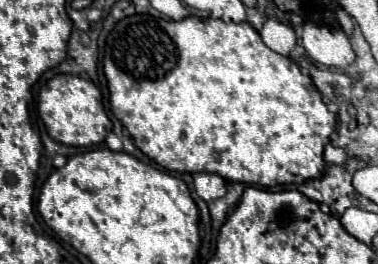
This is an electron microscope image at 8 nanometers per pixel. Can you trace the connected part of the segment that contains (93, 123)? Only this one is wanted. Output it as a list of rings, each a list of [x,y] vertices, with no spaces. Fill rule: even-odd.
[[[55,75],[39,91],[39,117],[51,139],[73,147],[101,145],[111,131],[111,121],[101,103],[101,91],[89,81],[75,75]]]

